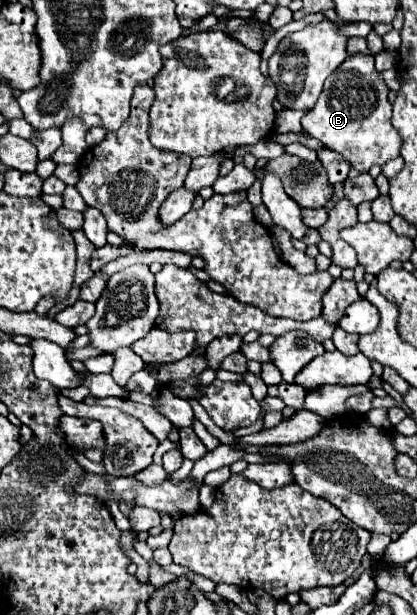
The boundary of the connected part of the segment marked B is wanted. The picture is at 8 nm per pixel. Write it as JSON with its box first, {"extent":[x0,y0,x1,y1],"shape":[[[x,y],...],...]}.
{"extent":[303,56,401,172],"shape":[[[349,56],[341,64],[341,80],[327,80],[315,108],[303,116],[303,130],[347,158],[357,172],[369,172],[371,166],[383,166],[401,152],[401,136],[391,126],[391,102],[387,94],[389,88],[375,70],[373,56]]]}

